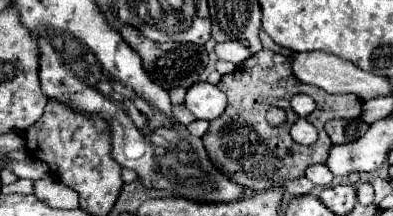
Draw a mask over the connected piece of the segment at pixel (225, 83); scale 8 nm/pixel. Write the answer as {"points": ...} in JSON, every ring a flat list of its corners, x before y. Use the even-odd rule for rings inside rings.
{"points":[[265,48,239,64,235,72,225,74,217,86,227,94,229,104,225,112,209,124,209,130,203,136,203,146,209,154,209,160,223,176,255,192,265,188,279,188,287,180,305,176,309,166,325,164,329,158,331,140,327,138,323,124,333,118,359,118,363,112,363,100,359,100,355,94,335,96,321,88,299,82,291,70,291,58],[295,94,307,94,317,104,317,108,305,116,319,130,319,138,311,146,301,146,289,136,289,128,299,120,291,108,291,98],[271,106,279,106,287,112,287,122,283,126,267,126,265,112]]}

